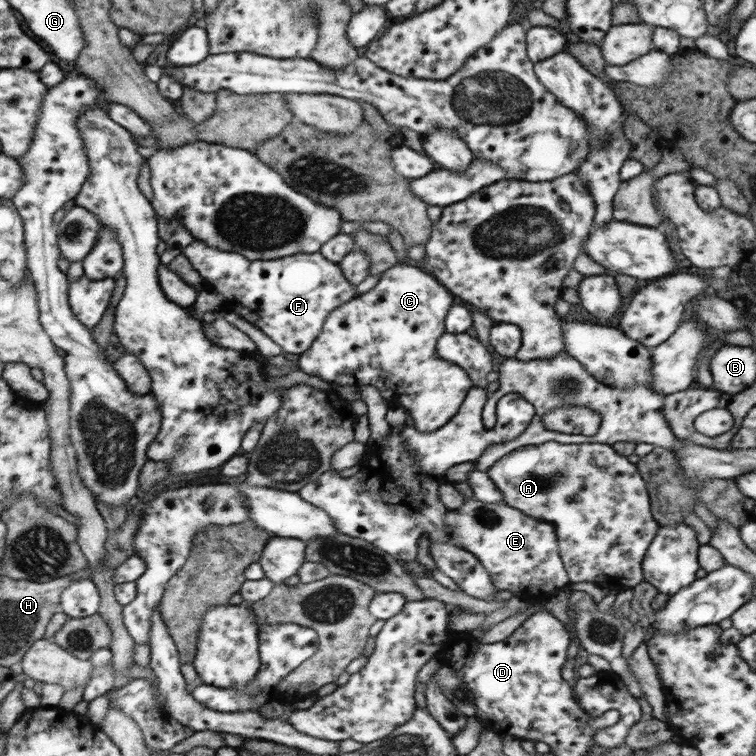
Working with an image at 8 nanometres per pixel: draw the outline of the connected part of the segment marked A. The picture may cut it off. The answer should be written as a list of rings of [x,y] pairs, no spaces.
[[[554,441],[530,445],[500,458],[487,474],[502,492],[502,503],[554,526],[559,555],[572,584],[592,582],[607,590],[626,590],[643,581],[641,564],[659,525],[653,518],[649,492],[637,466],[616,453],[611,445],[594,442],[560,444]]]

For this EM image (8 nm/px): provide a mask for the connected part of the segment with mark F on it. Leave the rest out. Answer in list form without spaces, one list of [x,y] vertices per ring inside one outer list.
[[[195,240],[192,244],[189,244],[188,247],[184,248],[182,254],[186,259],[189,260],[191,266],[197,273],[200,273],[200,276],[205,280],[204,287],[198,289],[200,292],[202,289],[211,289],[218,294],[223,295],[223,305],[218,308],[218,311],[224,312],[233,312],[238,316],[241,316],[244,321],[250,322],[256,328],[259,328],[266,336],[269,336],[276,344],[279,344],[283,348],[283,352],[290,352],[292,354],[303,354],[307,348],[310,348],[310,345],[314,342],[314,339],[319,335],[319,332],[323,329],[324,321],[326,317],[331,314],[331,312],[338,308],[341,304],[352,300],[355,296],[355,284],[348,282],[348,279],[344,276],[342,269],[339,267],[339,263],[330,262],[328,259],[324,258],[320,252],[313,254],[301,254],[294,256],[286,256],[285,258],[280,258],[280,260],[254,260],[254,262],[248,262],[244,256],[241,256],[237,253],[232,252],[222,252],[218,248],[210,248],[205,242]]]

